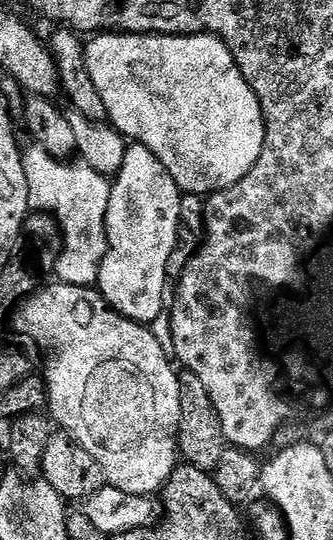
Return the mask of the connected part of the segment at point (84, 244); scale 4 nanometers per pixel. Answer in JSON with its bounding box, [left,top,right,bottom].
[24,144,112,287]

